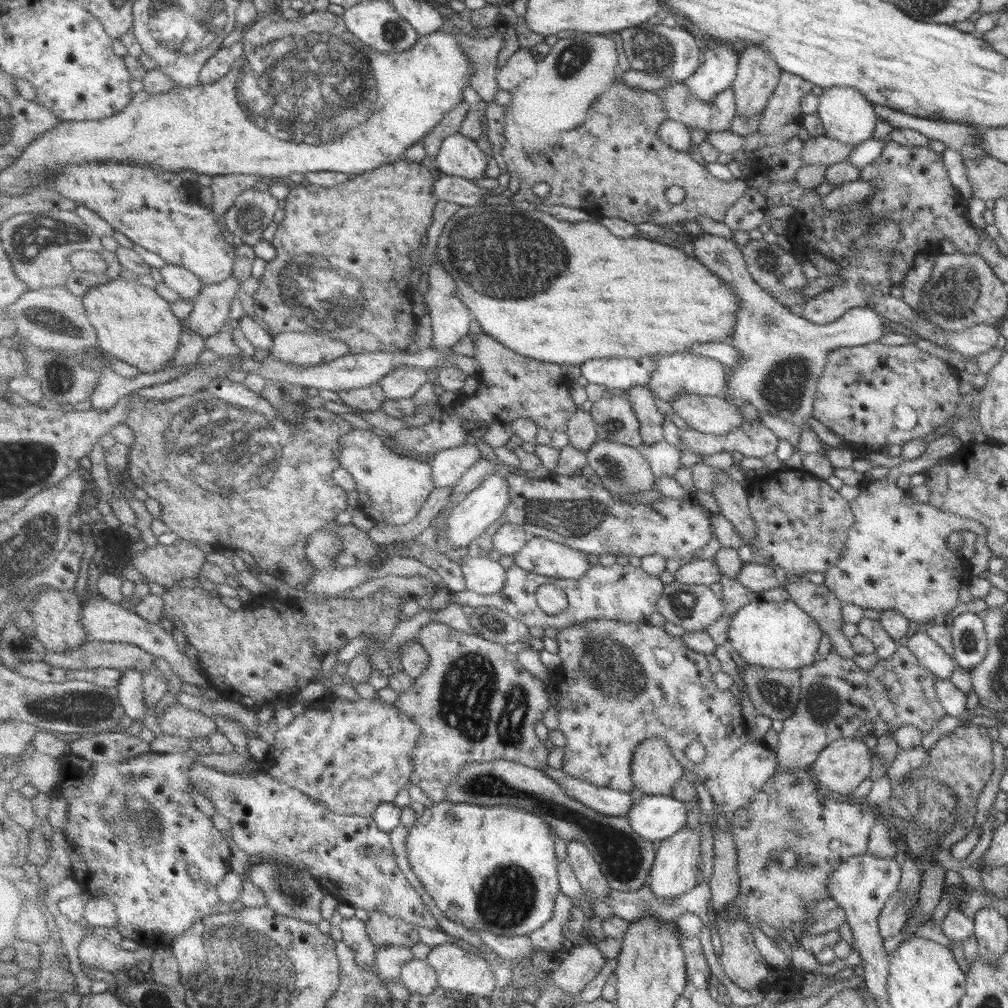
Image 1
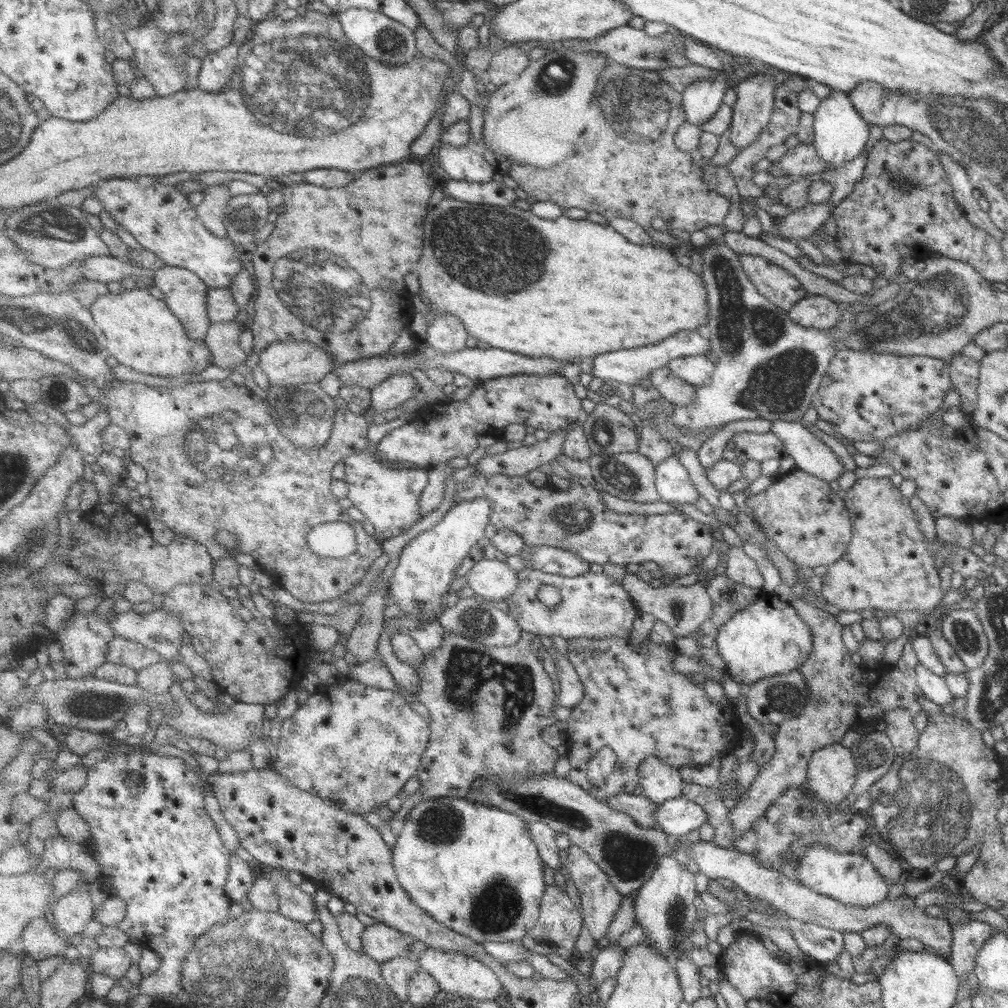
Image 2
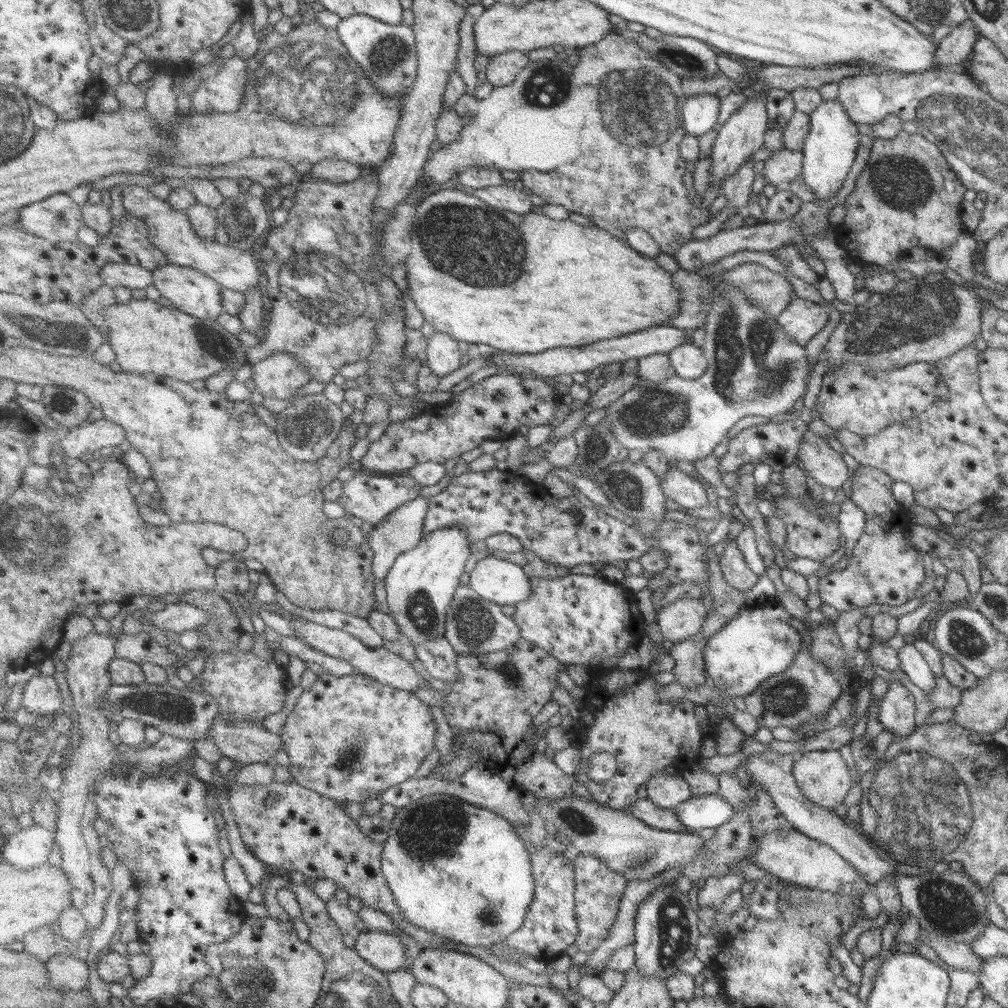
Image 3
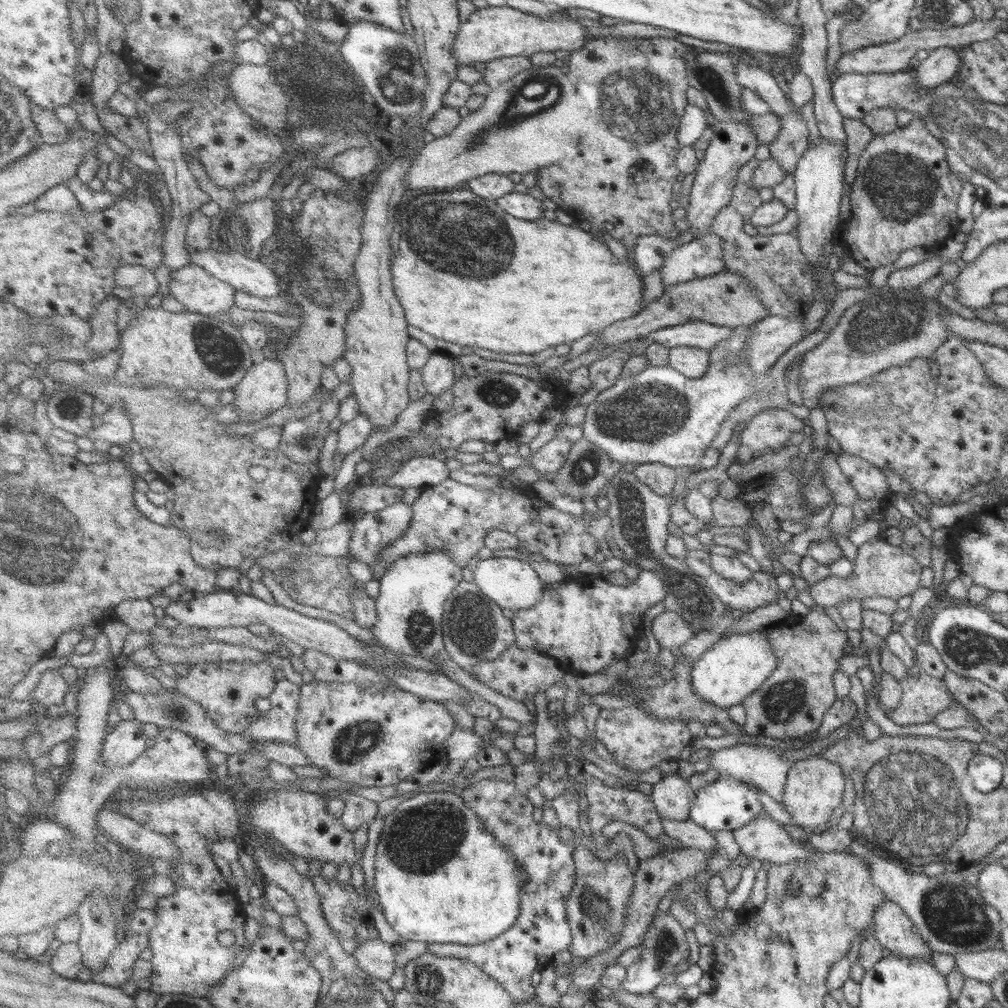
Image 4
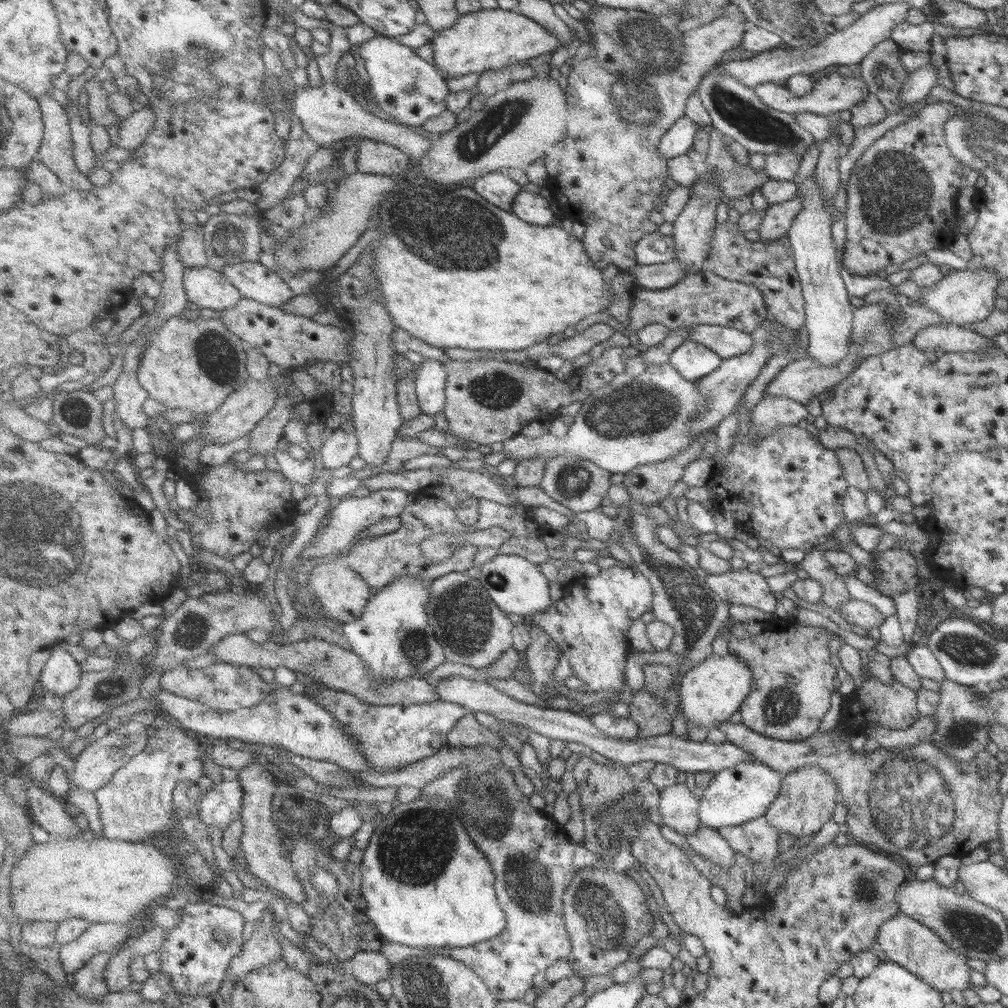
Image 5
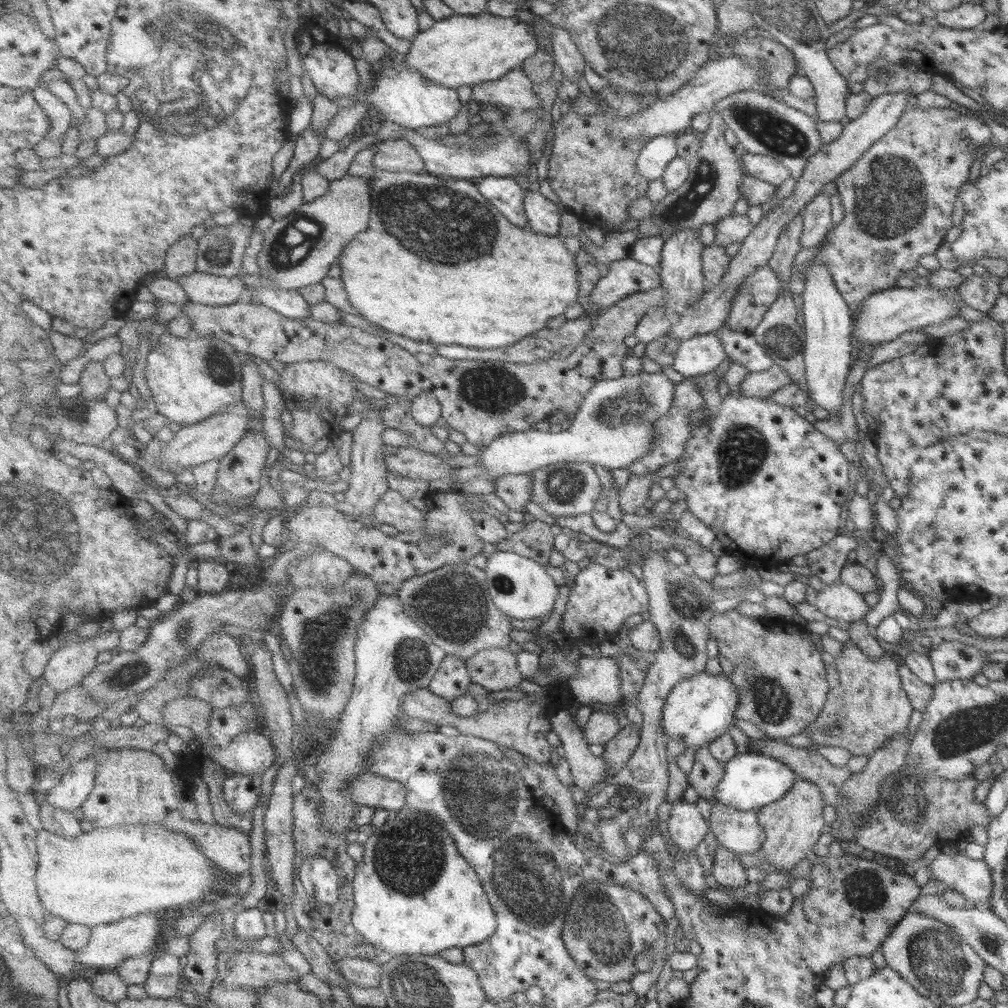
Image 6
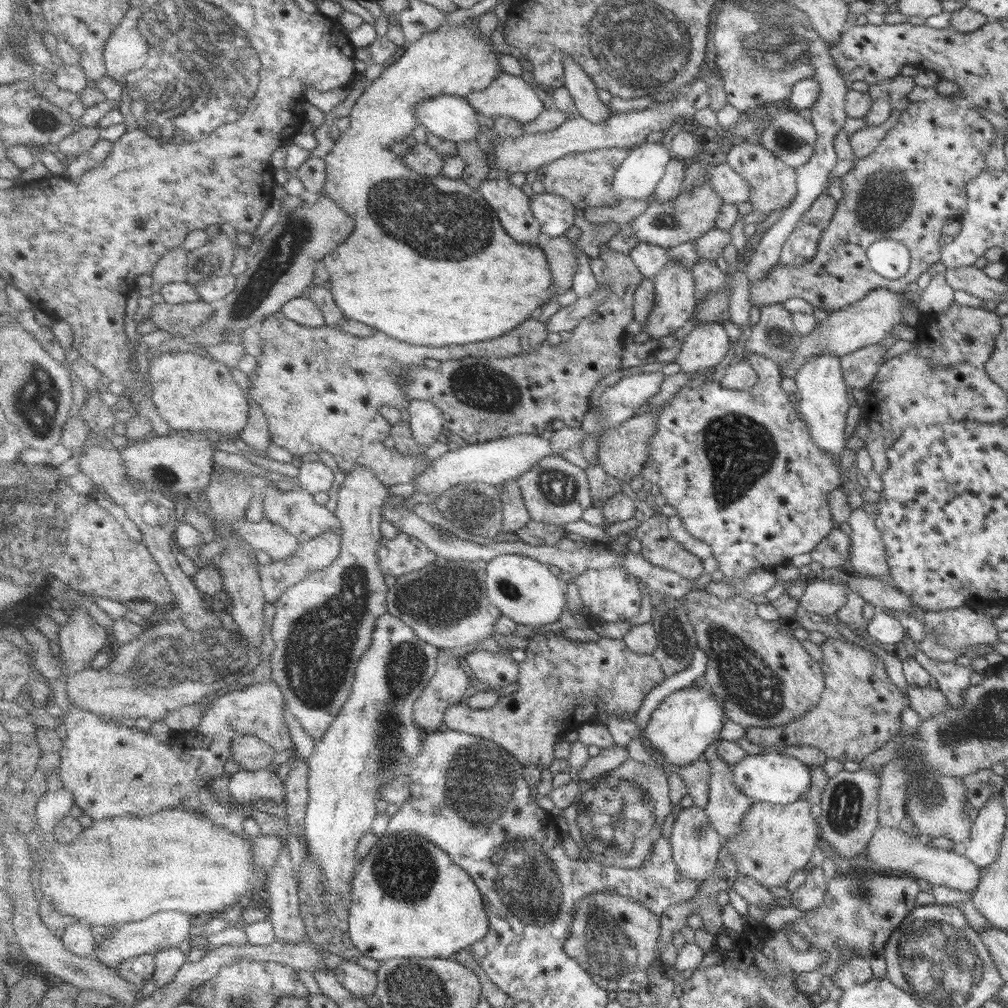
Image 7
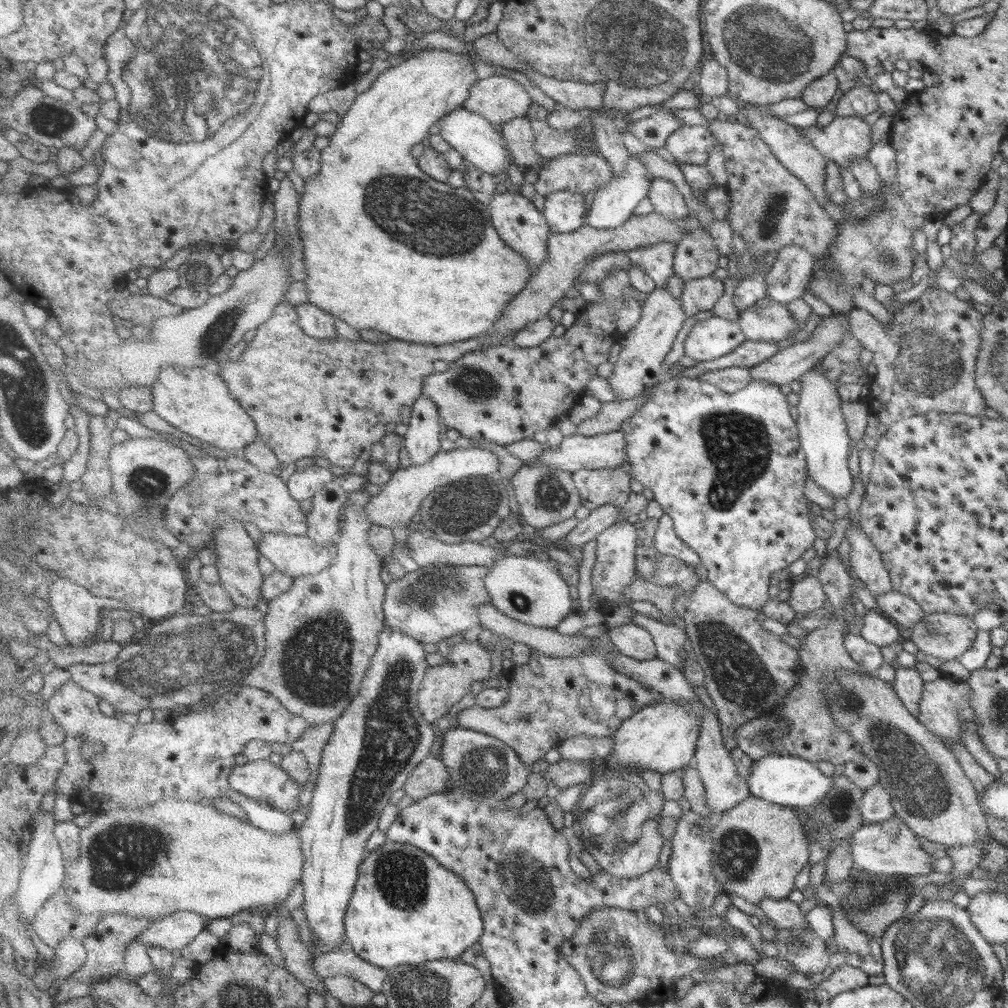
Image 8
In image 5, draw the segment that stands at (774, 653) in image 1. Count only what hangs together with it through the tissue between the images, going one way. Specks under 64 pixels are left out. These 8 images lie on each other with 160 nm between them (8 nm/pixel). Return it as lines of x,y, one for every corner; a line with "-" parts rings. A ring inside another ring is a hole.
714,654
702,665
689,670
681,681
682,711
689,728
700,725
700,728
719,728
722,723
729,721
739,711
744,700
753,689
753,674
748,670
746,662
738,656

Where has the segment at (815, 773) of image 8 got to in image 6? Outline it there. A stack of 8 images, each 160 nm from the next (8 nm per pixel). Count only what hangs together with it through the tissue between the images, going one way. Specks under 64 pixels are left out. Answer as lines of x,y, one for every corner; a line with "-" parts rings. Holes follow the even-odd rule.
755,753
736,755
725,767
725,777
720,783
715,799
738,810
757,810
773,804
785,796
799,776
796,771
776,758

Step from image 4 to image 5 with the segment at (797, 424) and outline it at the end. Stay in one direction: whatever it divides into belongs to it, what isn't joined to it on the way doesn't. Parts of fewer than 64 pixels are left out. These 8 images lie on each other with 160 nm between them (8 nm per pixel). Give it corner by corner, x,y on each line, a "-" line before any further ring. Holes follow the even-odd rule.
765,395
752,409
751,424
757,436
767,436
783,426
798,424
806,416
808,410
800,402

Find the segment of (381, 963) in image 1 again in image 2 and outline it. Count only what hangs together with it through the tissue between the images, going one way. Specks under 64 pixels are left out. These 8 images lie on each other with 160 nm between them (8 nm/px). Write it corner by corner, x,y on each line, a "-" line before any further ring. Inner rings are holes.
400,957
385,962
382,965
385,979
390,983
391,989
404,1001
410,1000
409,982
420,970
421,962
416,959

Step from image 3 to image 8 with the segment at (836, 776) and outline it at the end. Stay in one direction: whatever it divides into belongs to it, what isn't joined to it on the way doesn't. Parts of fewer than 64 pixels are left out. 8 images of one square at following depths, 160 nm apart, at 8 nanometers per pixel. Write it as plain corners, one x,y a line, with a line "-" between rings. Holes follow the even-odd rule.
752,795
724,814
722,822
716,822
714,844
714,870
725,893
736,894
755,905
764,899
786,899
794,890
797,874
809,863
810,858
809,838
802,829
797,812
790,806
774,804

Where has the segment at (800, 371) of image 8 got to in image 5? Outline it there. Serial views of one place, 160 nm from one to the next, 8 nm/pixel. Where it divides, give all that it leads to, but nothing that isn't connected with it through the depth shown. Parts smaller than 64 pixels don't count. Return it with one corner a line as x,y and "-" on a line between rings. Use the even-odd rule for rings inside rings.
964,266
943,276
941,280
932,286
920,286
921,297
917,303
922,303
934,313
940,315
944,324
954,323
969,327
973,322
983,321
995,309
995,298
999,285
999,274
992,268
982,270
968,270

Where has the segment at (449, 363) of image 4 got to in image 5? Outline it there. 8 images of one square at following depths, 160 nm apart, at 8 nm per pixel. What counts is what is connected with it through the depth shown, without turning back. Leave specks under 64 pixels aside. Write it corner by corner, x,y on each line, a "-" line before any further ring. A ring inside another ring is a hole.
429,359
417,370
418,398
423,412
432,417
447,408
449,372
445,365
442,361

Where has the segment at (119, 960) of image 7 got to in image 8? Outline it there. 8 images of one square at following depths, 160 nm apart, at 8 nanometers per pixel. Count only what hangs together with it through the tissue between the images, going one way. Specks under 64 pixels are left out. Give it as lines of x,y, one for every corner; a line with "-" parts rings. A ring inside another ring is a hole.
178,911
154,921
139,938
149,946
163,946
178,953
178,950
195,942
196,936
207,930
211,921
210,917
198,912

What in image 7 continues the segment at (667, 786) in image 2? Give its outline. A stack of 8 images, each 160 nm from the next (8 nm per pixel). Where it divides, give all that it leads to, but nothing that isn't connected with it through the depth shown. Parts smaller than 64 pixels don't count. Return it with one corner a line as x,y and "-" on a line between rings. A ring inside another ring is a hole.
695,804
692,807
682,808
677,816
671,834
674,854
681,869
686,873
686,878
696,880
700,886
716,872
718,861
721,860
721,850
724,847
723,836
712,824
706,809

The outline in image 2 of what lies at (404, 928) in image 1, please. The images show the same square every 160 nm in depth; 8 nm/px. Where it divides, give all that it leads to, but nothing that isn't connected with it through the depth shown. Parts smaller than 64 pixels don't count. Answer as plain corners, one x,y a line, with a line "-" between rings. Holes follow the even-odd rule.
382,921
367,927
363,934
363,945
364,952
382,964
400,957
420,961
429,949
425,942
414,938
414,935
406,934

